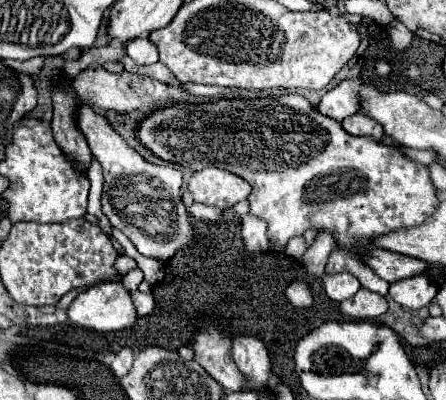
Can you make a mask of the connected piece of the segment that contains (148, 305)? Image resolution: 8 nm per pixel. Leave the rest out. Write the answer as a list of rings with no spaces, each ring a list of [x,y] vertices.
[[[133,292],[133,294],[131,294],[131,298],[133,298],[135,310],[137,310],[137,314],[139,314],[139,316],[147,316],[147,314],[153,310],[153,306],[155,306],[155,300],[153,300],[151,292],[149,292],[149,294]]]

